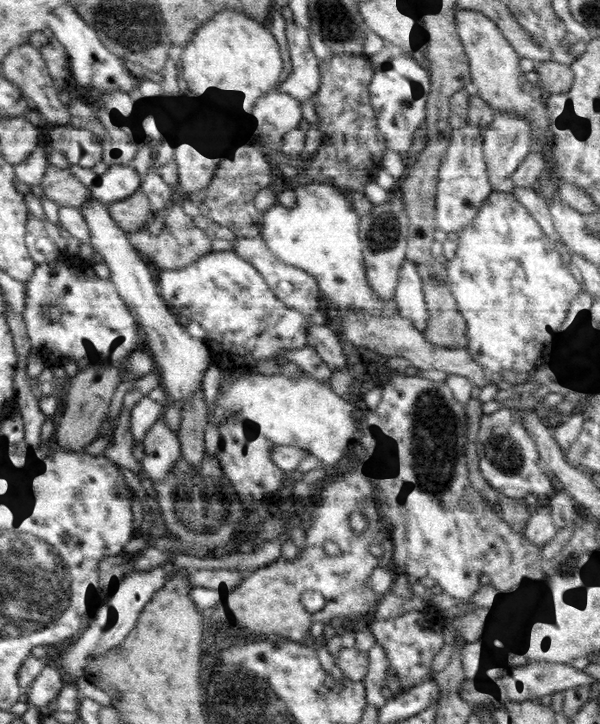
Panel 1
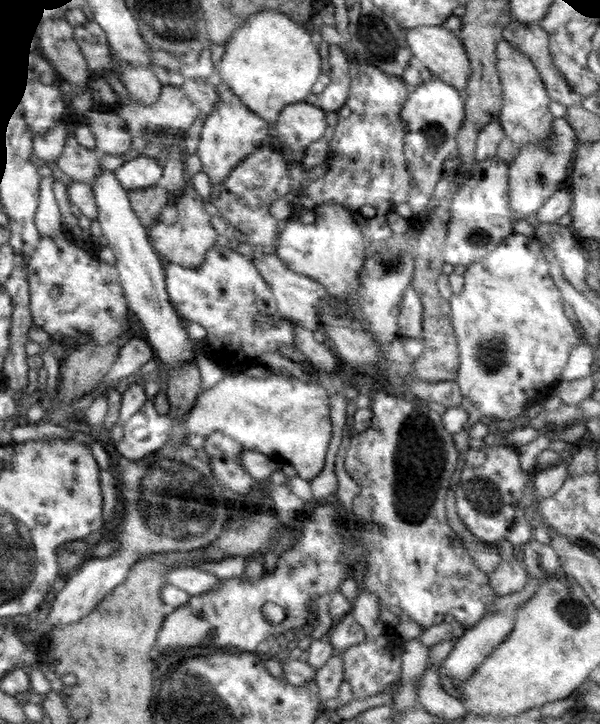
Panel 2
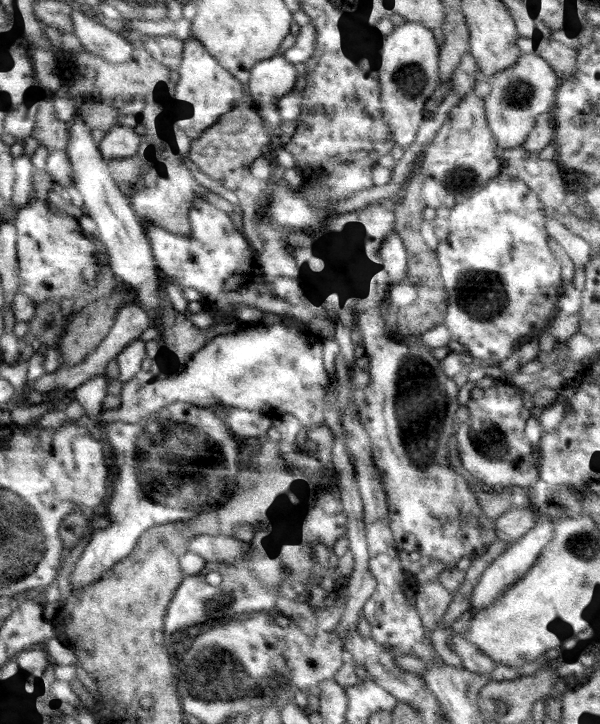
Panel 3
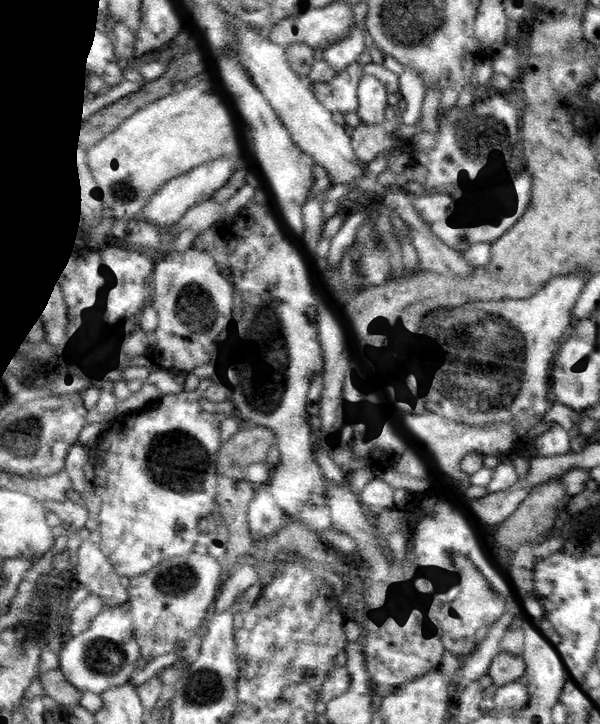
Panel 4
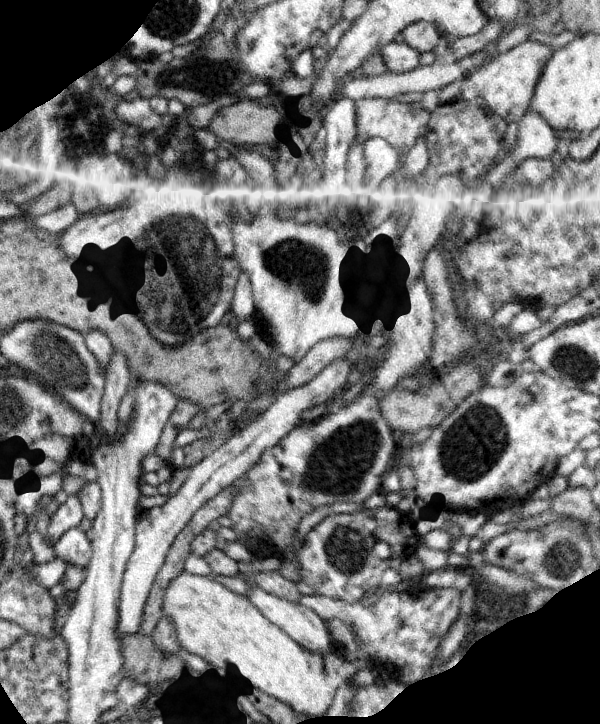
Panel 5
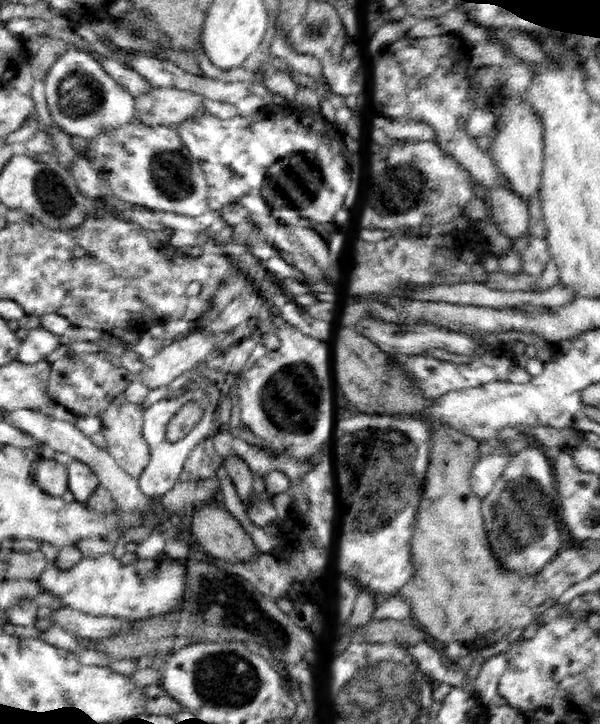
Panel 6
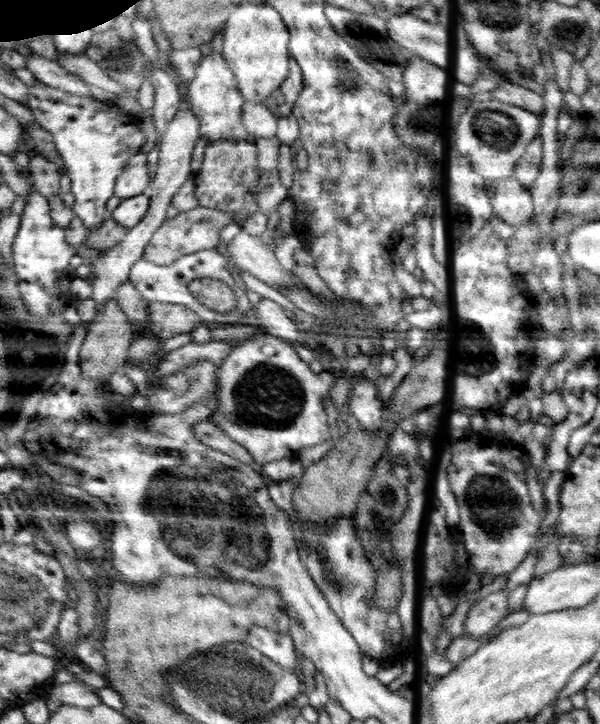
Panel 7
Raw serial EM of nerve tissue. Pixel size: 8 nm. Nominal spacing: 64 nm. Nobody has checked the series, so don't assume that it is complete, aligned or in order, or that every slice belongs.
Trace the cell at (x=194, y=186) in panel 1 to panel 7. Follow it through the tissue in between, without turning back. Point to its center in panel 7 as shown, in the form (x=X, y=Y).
(x=213, y=91)

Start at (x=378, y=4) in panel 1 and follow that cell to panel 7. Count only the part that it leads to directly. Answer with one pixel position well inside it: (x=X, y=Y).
(x=429, y=41)

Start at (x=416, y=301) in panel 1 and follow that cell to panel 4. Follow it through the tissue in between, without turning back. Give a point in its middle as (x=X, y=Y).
(x=264, y=518)

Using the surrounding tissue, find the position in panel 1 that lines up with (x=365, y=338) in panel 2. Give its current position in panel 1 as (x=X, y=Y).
(x=365, y=317)

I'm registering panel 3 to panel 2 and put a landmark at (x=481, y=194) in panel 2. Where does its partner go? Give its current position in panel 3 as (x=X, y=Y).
(x=459, y=136)

